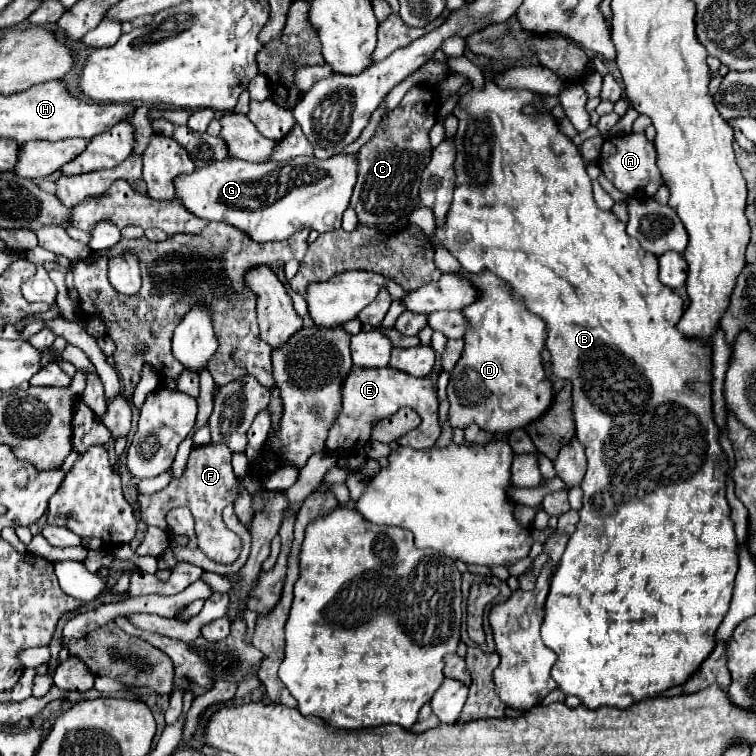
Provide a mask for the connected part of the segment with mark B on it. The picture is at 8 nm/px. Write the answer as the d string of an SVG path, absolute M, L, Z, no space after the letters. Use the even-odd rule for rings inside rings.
M485 70L485 90L467 92L455 116L459 118L459 130L455 136L457 144L457 182L451 208L447 212L445 224L435 228L429 242L433 246L443 246L449 250L469 274L479 274L485 268L495 276L503 278L515 290L515 296L523 298L527 308L541 316L547 324L545 348L551 352L551 368L555 376L567 378L573 382L573 422L575 436L585 446L587 454L587 472L581 480L583 490L583 508L579 510L579 524L575 534L569 538L563 558L557 572L551 578L551 590L545 602L545 620L541 626L541 638L547 648L557 654L557 662L551 670L553 680L565 694L579 696L587 708L629 708L631 704L659 696L663 690L683 684L711 654L715 648L715 632L729 610L735 574L739 568L737 562L737 538L735 524L731 520L731 506L725 496L727 486L727 454L719 444L719 428L713 420L713 400L711 400L711 382L713 382L713 348L701 340L689 340L675 326L681 320L685 308L683 298L671 288L663 286L657 278L657 256L643 252L637 240L631 240L625 232L625 224L613 214L599 210L593 200L591 180L585 172L585 162L579 154L579 148L557 128L557 120L551 114L545 114L543 104L535 92L529 90L501 90L493 82L491 70ZM531 104L537 108L537 114L525 116L521 108Z

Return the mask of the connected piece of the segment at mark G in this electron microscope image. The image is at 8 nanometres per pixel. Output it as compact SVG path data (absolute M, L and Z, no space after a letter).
M339 154L327 160L295 156L283 162L273 160L245 162L227 156L225 160L217 160L203 168L195 168L195 172L191 174L177 176L173 180L173 186L175 186L175 198L181 200L181 204L187 210L191 210L191 214L205 220L217 220L237 226L243 232L247 232L255 242L273 242L273 240L285 240L291 234L299 232L301 228L313 228L317 232L329 232L341 228L341 214L349 206L349 198L355 184L355 172L357 172L355 164L357 164L355 154L351 156Z

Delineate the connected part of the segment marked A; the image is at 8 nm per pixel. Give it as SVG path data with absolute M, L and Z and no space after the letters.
M645 134L609 136L601 148L599 166L601 166L603 174L615 184L615 188L629 196L637 196L637 192L647 196L651 186L653 186L653 196L655 196L659 186L663 186L663 182L665 182L659 168L655 168L655 146L653 146L653 142L649 142L645 138Z

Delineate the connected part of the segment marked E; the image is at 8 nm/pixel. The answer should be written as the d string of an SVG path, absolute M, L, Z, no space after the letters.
M389 366L373 368L373 370L371 368L369 370L353 368L351 374L343 382L343 408L341 408L337 422L329 430L327 448L333 452L335 450L353 452L355 448L359 448L361 444L365 444L369 440L373 422L395 414L403 406L413 408L421 416L421 424L417 428L409 430L407 434L399 436L397 442L401 446L411 446L411 448L431 448L441 434L439 414L437 414L439 402L437 402L437 392L435 392L431 380L429 378L415 378L411 374L391 370Z

